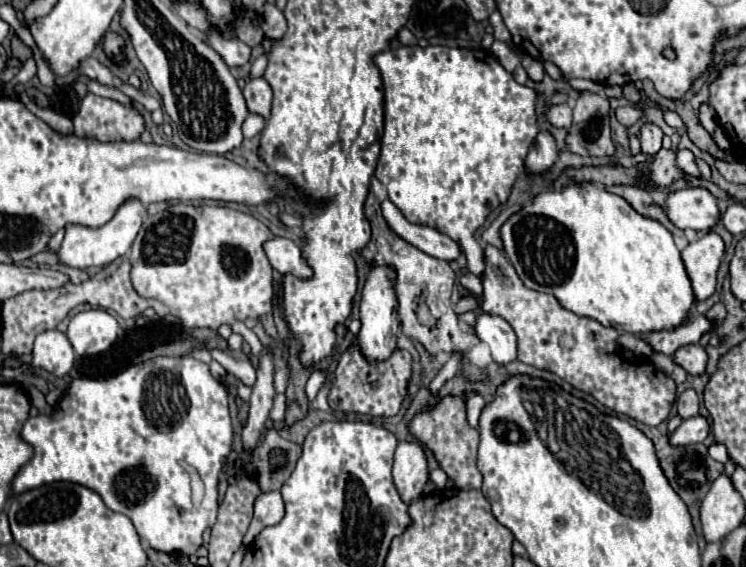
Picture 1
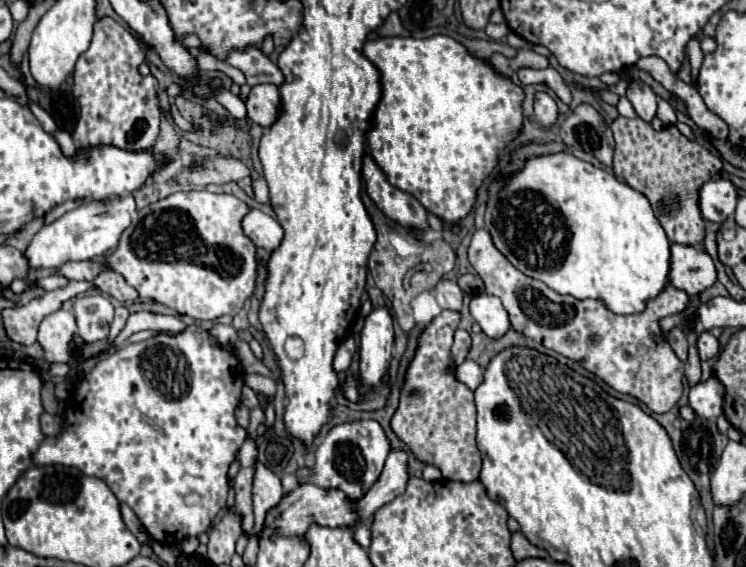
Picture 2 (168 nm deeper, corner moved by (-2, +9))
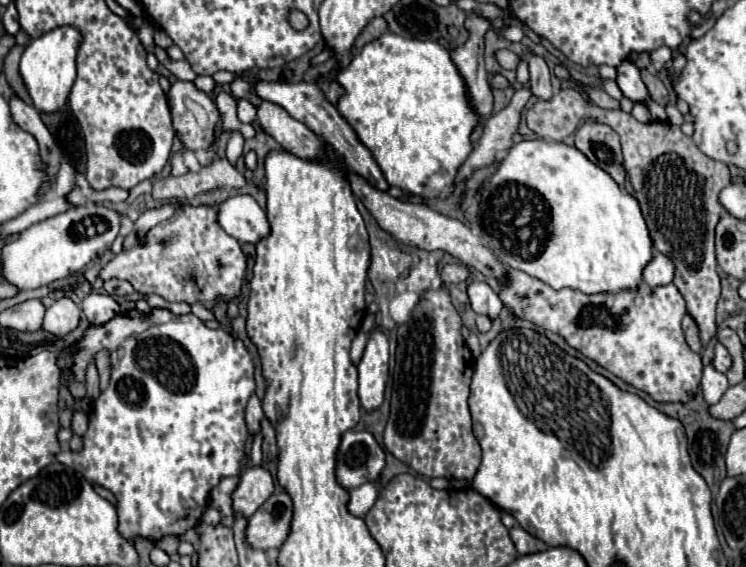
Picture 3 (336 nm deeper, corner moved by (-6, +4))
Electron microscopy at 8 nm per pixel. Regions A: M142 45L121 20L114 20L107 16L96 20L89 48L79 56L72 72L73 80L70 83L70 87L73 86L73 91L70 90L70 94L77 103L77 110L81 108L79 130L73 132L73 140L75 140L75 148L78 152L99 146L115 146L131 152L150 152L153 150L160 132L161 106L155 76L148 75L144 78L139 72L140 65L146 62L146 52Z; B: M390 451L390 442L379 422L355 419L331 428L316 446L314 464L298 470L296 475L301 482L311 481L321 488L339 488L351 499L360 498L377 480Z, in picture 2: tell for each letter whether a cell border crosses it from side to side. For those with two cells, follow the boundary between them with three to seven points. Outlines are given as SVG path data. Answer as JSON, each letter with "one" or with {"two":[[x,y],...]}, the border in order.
{"A":"one","B":"one"}

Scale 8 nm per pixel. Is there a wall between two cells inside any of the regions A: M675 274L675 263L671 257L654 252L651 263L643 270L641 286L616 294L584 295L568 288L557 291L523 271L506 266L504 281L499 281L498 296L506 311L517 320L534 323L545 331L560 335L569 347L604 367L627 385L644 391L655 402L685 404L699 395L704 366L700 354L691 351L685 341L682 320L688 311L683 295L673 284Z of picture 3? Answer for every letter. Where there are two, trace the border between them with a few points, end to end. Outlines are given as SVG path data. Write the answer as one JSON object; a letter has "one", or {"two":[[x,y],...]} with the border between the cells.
{"A":{"two":[[642,284],[646,283],[650,286],[672,284]]}}

